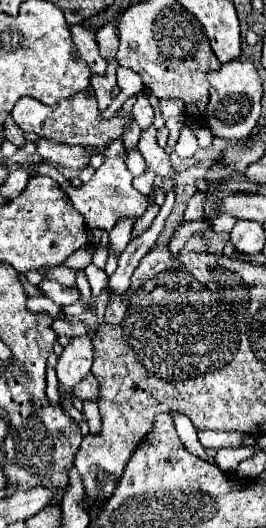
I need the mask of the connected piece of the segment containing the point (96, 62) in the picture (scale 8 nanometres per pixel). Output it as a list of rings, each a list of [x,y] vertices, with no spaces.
[[[73,25],[71,27],[71,37],[73,37],[73,43],[77,47],[77,59],[83,59],[87,65],[89,65],[89,71],[93,75],[105,75],[105,69],[107,69],[107,63],[101,59],[99,55],[99,49],[97,49],[97,41],[95,41],[95,33],[81,27],[81,25]]]

